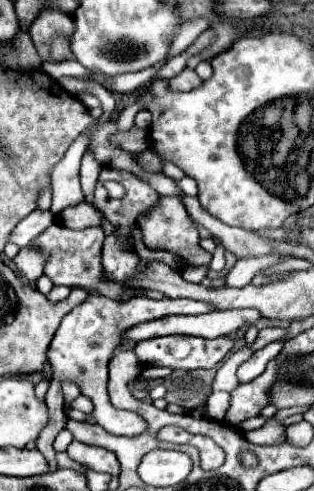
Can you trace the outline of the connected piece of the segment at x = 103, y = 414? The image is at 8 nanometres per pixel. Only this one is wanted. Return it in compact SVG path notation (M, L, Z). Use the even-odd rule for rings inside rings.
M91 294L83 304L75 306L61 322L59 330L55 332L53 346L49 348L49 364L53 368L55 380L73 380L81 386L81 392L93 400L95 404L95 420L99 426L103 426L107 432L117 436L137 436L145 432L147 424L141 416L135 412L125 412L113 408L107 396L107 364L111 360L111 352L119 346L119 336L125 332L125 328L149 322L153 318L163 318L169 314L205 314L213 312L213 304L205 304L201 300L153 300L153 298L131 298L127 302L117 302L111 298L105 298L101 294Z

